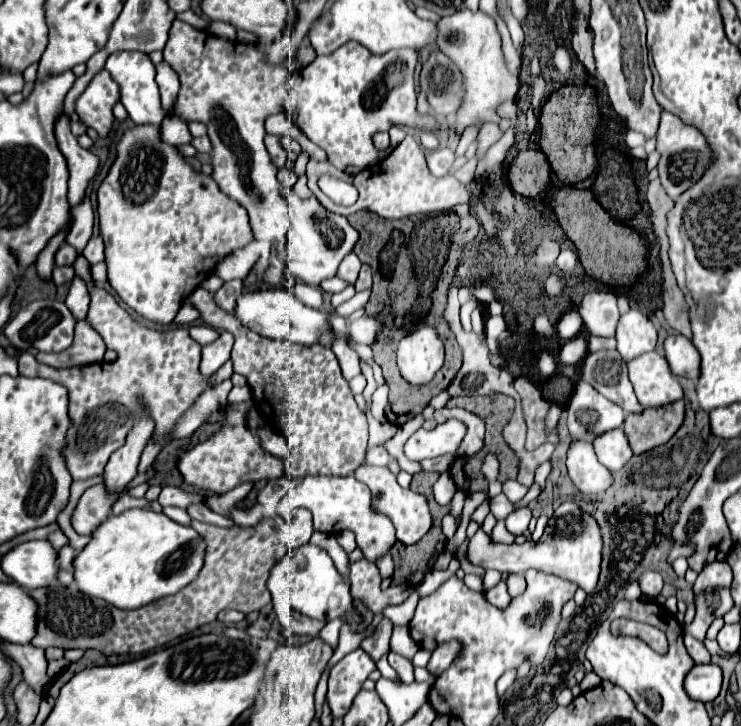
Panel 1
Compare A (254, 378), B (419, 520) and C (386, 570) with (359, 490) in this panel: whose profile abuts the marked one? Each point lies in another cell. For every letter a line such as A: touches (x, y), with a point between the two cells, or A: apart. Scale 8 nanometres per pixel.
A: touches (323, 475)
B: touches (376, 508)
C: touches (383, 555)

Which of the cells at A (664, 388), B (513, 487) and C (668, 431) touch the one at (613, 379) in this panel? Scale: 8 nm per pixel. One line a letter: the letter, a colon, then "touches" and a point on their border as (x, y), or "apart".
A: touches (633, 387)
B: apart
C: touches (636, 413)

